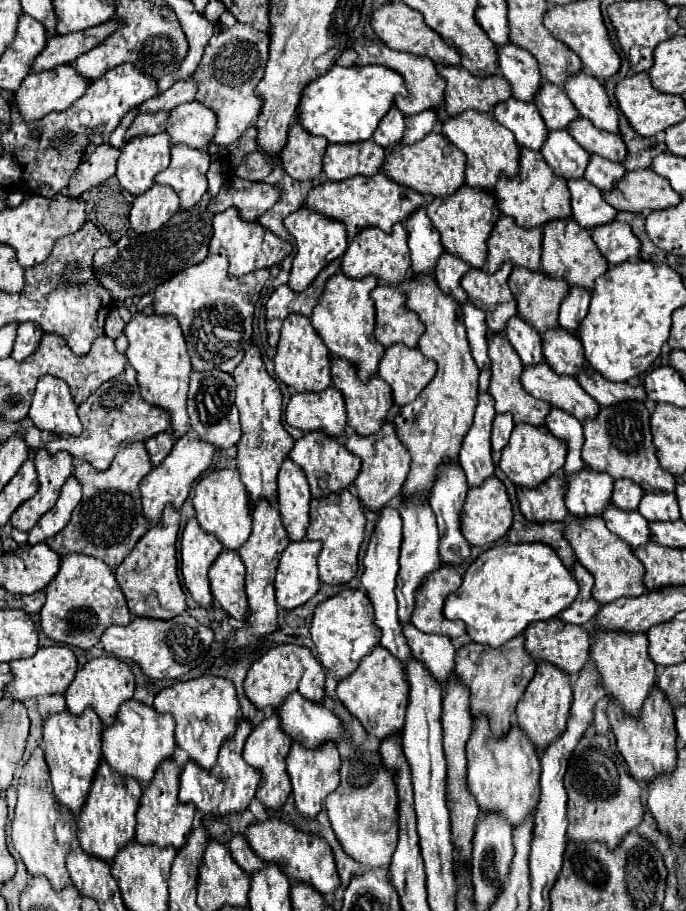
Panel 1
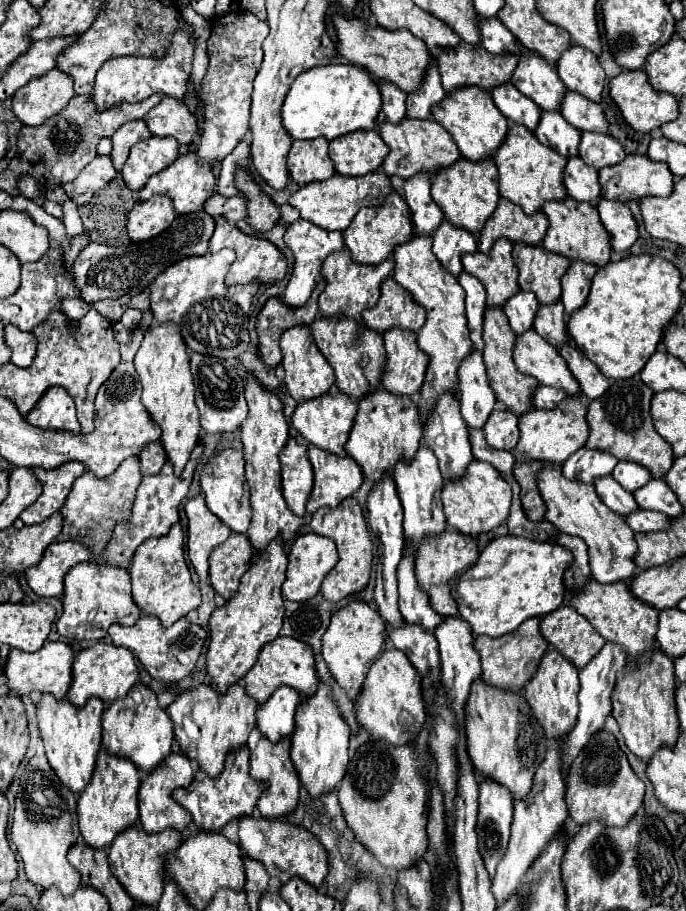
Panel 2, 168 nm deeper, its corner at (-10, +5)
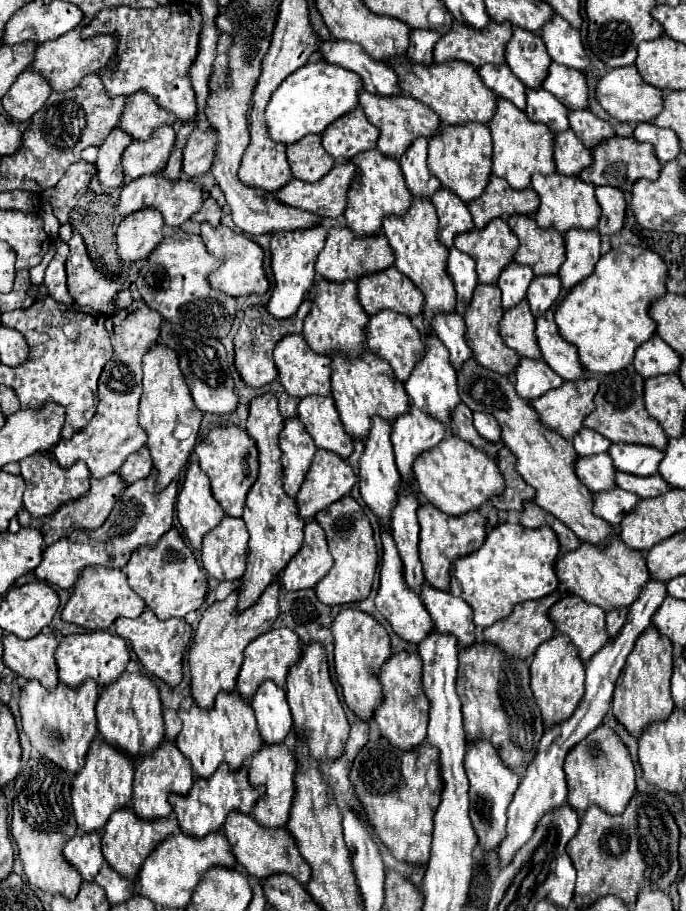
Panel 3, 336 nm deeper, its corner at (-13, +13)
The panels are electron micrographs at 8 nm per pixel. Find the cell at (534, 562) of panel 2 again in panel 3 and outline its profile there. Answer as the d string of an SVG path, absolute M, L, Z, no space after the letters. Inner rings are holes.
M499 524L493 528L483 546L453 564L453 576L459 584L451 584L451 594L463 598L475 612L475 626L491 626L505 620L515 604L539 600L553 594L559 586L555 562L559 558L557 534L543 528L525 528L521 524Z

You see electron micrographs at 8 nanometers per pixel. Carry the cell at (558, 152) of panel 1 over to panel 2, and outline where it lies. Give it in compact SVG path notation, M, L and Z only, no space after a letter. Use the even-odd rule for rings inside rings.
M542 110L534 136L538 138L538 142L550 146L552 150L556 150L566 158L578 156L576 150L580 144L580 132L570 122L566 122L560 112Z

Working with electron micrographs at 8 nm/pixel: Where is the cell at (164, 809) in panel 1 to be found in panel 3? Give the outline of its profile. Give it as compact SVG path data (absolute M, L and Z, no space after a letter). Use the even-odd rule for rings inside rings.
M171 740L161 742L161 746L153 754L147 754L135 770L135 782L133 782L135 814L139 814L139 818L167 818L173 812L173 806L167 800L169 792L187 794L194 780L191 764L187 762L187 758L183 758L183 754L179 754L179 748L175 746L175 742Z

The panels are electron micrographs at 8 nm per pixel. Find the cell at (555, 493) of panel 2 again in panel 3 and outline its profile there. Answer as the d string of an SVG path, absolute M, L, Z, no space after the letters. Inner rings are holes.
M473 358L457 372L457 376L459 376L461 400L471 410L487 412L499 420L501 438L503 438L505 446L517 456L519 474L537 492L535 494L537 506L541 506L545 512L553 514L557 520L561 520L565 526L569 526L581 542L589 542L595 546L609 544L611 538L617 536L613 526L619 526L621 520L625 518L625 514L635 510L635 506L639 504L639 496L631 494L627 490L621 490L621 488L593 494L595 506L591 510L591 490L587 490L587 486L583 486L579 482L579 478L575 478L577 452L575 452L571 440L565 440L559 434L553 434L539 422L539 416L529 406L529 402L515 392L513 380L479 366Z

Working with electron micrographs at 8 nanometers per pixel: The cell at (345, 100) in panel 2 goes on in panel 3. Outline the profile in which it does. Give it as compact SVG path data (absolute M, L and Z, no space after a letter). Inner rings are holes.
M325 60L305 64L295 74L287 76L287 80L273 92L271 102L267 104L267 126L269 136L275 142L293 144L307 134L321 134L329 124L345 116L347 112L359 106L359 94L363 92L363 82L359 74L329 64Z

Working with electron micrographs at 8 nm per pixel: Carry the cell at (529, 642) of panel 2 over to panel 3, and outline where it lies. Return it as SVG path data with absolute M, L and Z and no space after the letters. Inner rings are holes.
M553 592L553 594L549 594L547 598L541 598L541 600L531 600L531 602L525 602L525 604L519 604L519 606L515 606L515 612L509 616L509 618L505 618L505 620L499 620L499 622L495 622L493 626L489 626L489 628L485 628L485 642L487 644L495 644L495 646L499 646L505 654L509 654L509 656L517 656L517 658L521 658L521 660L529 660L533 654L535 654L535 650L537 650L537 646L539 644L543 644L545 640L549 640L549 638L553 638L555 636L555 626L553 626L553 622L549 620L549 608L555 604L559 600L559 594L557 592Z

